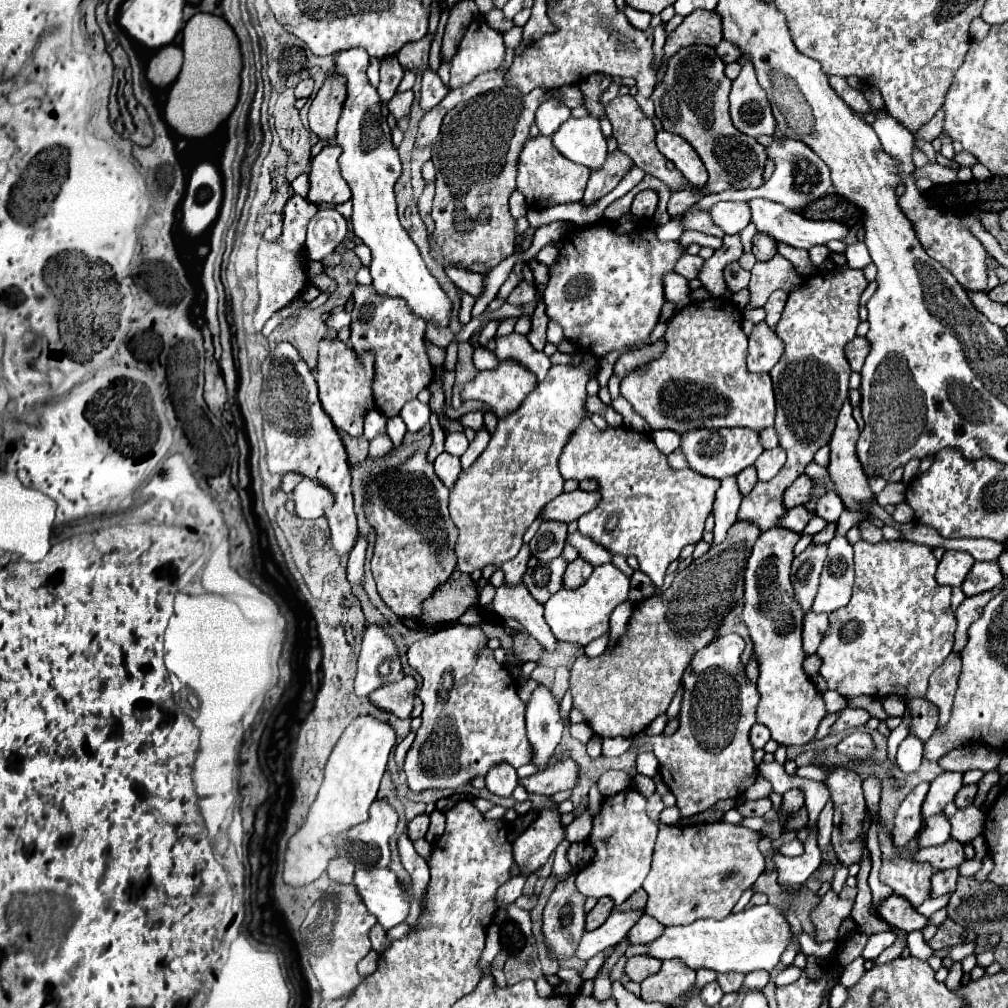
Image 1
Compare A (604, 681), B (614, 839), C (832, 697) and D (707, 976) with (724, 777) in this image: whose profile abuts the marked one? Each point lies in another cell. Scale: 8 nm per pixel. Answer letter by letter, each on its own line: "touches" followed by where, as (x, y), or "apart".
A: touches (693, 657)
B: apart
C: apart
D: apart

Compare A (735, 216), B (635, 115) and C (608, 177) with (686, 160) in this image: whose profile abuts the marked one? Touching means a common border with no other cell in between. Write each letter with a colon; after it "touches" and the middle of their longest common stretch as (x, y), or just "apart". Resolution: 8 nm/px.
A: apart
B: touches (658, 148)
C: apart

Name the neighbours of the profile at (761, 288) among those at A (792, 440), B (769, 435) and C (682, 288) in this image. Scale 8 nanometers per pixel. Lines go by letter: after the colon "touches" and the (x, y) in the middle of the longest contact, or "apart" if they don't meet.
A: touches (797, 287)
B: apart
C: apart

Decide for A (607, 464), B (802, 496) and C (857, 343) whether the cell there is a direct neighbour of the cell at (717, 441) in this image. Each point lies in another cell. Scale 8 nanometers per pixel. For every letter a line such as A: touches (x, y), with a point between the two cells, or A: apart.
A: touches (703, 474)
B: apart
C: apart

